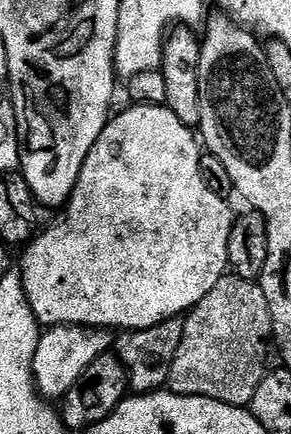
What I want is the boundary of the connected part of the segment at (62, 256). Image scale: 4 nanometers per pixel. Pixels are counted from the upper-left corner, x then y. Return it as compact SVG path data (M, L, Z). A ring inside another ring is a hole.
M131 104L130 109L126 109L123 113L115 112L111 116L110 122L104 127L104 131L100 135L100 139L96 139L96 143L92 147L92 151L88 151L88 159L84 159L84 167L80 171L80 175L76 179L76 187L72 191L72 195L66 200L64 208L61 210L59 219L55 225L50 225L41 230L35 236L34 240L25 246L26 254L22 257L22 266L20 272L22 282L24 283L24 291L28 295L28 303L32 307L32 311L36 315L39 326L49 327L51 325L84 325L87 329L104 329L107 331L133 331L136 329L151 329L154 325L160 324L161 321L169 321L177 318L179 315L185 315L190 312L194 306L200 303L200 299L204 299L204 295L208 295L208 291L212 291L212 287L216 287L216 283L220 283L222 277L228 273L228 243L229 235L234 232L235 214L230 214L230 201L220 195L212 195L212 191L208 191L208 187L204 187L204 179L200 179L200 141L196 136L195 130L189 125L180 123L180 119L176 119L176 115L172 115L172 111L165 105L135 105Z

